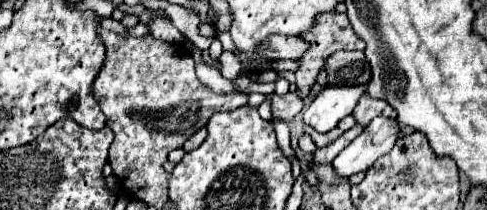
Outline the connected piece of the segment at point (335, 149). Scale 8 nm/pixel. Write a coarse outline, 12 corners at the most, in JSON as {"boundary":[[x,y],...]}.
{"boundary":[[361,125],[351,127],[327,147],[313,151],[315,163],[331,163],[357,135]]}

